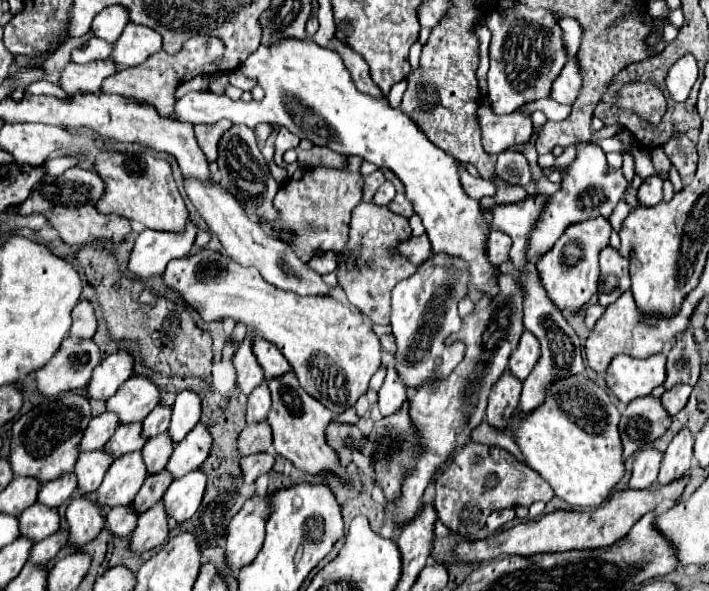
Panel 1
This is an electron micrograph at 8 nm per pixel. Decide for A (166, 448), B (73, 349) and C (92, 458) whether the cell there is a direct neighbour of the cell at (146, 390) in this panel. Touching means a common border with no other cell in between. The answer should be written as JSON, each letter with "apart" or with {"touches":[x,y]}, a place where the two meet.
{"A":"apart","B":"apart","C":"apart"}

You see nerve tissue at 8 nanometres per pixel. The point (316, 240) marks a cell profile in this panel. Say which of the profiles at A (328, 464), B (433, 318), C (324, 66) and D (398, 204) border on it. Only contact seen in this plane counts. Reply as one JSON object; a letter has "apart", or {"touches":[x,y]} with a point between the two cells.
{"A":"apart","B":"apart","C":{"touches":[357,155]},"D":"apart"}

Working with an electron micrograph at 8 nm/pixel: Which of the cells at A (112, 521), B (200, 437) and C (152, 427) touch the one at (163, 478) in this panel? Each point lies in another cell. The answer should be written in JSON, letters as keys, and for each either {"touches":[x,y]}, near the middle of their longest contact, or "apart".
{"A":{"touches":[134,509]},"B":{"touches":[169,473]},"C":"apart"}

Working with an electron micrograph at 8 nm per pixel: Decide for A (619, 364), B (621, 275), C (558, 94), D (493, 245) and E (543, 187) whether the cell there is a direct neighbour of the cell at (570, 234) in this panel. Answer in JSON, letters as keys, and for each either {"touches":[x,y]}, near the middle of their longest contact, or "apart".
{"A":"apart","B":{"touches":[599,266]},"C":"apart","D":"apart","E":"apart"}

